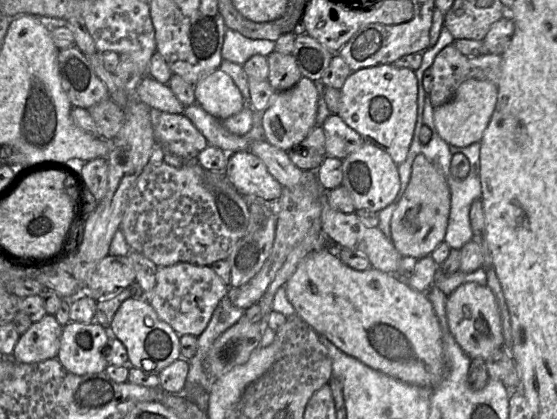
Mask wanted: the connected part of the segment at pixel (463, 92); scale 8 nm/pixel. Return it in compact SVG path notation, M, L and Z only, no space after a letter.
M486 79L466 80L450 101L434 108L434 123L438 134L449 145L457 147L480 142L495 110L497 98L496 83Z

